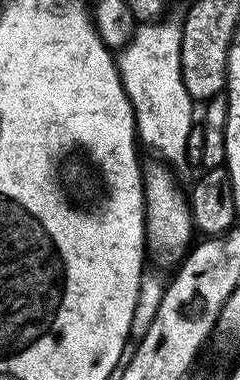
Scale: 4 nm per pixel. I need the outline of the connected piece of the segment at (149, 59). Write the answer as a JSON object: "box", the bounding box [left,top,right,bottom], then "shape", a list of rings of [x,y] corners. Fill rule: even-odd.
{"box":[115,22,195,169],"shape":[[[169,22],[140,24],[129,44],[116,56],[115,66],[137,122],[138,140],[144,146],[146,143],[158,160],[178,169],[187,163],[187,137],[195,126],[195,100],[183,85],[180,22]]]}

